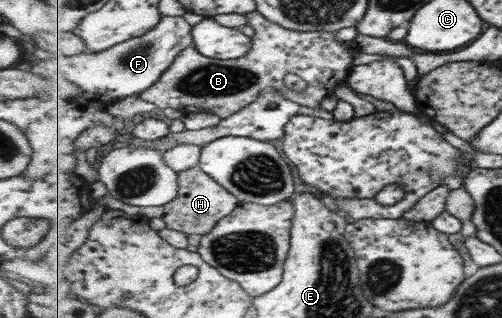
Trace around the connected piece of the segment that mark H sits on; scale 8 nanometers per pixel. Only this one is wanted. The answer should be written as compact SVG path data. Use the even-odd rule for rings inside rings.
M193 167L182 171L178 178L180 191L175 200L157 207L131 205L131 209L129 209L129 205L127 205L126 213L131 216L160 217L167 228L203 236L211 233L223 217L229 216L241 204L233 193L224 189L214 177L209 176L201 168Z

